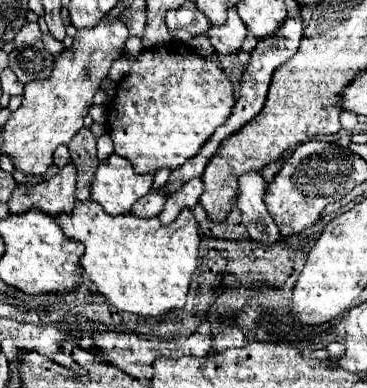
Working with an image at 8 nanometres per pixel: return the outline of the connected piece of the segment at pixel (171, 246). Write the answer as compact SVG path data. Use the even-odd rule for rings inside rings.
M95 200L79 202L71 214L57 214L55 216L61 230L79 242L83 242L85 252L81 256L81 268L89 276L89 280L97 286L97 290L119 310L141 314L141 316L161 316L169 310L183 308L185 296L189 290L191 276L197 268L197 250L199 250L199 226L191 214L191 210L183 210L175 222L163 226L159 216L149 220L141 220L133 216L133 212L121 216L109 216Z

